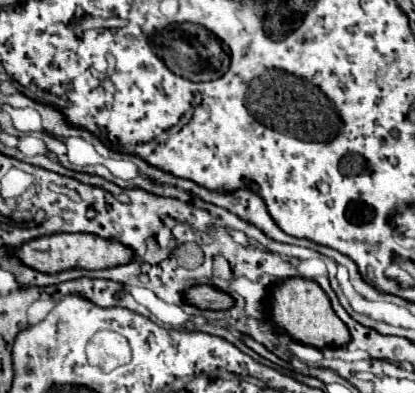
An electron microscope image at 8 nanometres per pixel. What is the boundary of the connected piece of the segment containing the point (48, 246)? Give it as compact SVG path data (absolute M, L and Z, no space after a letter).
M51 234L51 236L41 236L33 242L27 242L17 250L17 256L31 268L47 274L55 274L61 270L69 268L85 268L85 270L103 270L103 268L113 268L121 266L133 260L135 252L121 244L119 240L113 238L101 238L95 234Z

